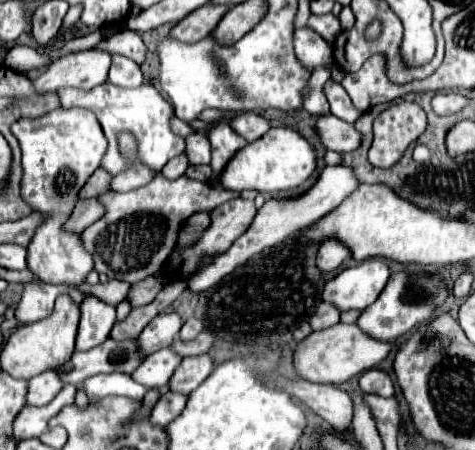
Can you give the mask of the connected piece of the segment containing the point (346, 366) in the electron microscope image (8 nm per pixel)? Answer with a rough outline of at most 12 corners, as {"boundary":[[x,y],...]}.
{"boundary":[[339,322],[297,346],[303,380],[341,384],[389,356],[391,342]]}

